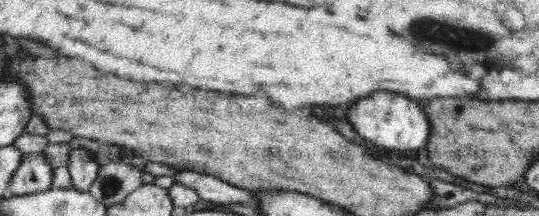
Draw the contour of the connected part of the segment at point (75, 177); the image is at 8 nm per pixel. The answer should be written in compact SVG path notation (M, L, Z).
M85 148L71 149L69 153L68 170L73 187L78 191L88 191L96 180L99 166L95 158Z

